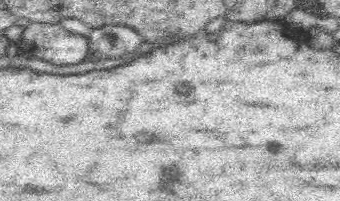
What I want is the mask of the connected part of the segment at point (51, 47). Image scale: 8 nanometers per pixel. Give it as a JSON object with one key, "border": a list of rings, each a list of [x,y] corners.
{"border":[[[31,22],[16,41],[18,54],[56,64],[80,64],[92,54],[89,37],[69,32],[59,23]]]}

